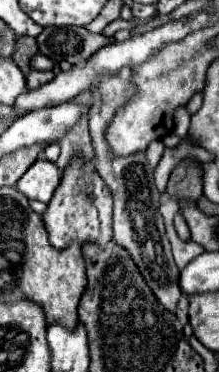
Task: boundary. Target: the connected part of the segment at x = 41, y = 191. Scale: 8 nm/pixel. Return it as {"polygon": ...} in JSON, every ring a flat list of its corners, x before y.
{"polygon":[[36,159,30,169,18,179,16,189,20,189,28,199,50,203,54,189,60,183,60,169,48,159]]}

